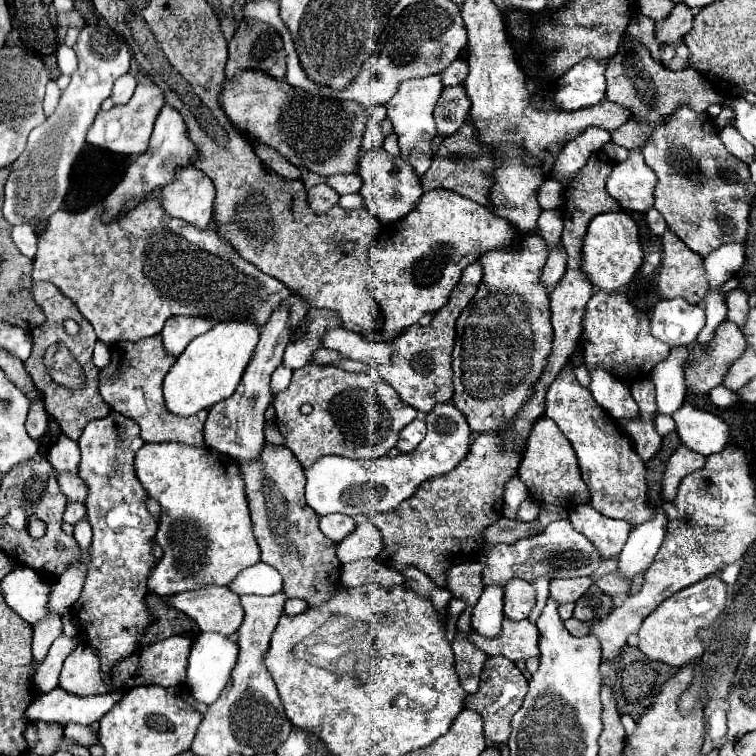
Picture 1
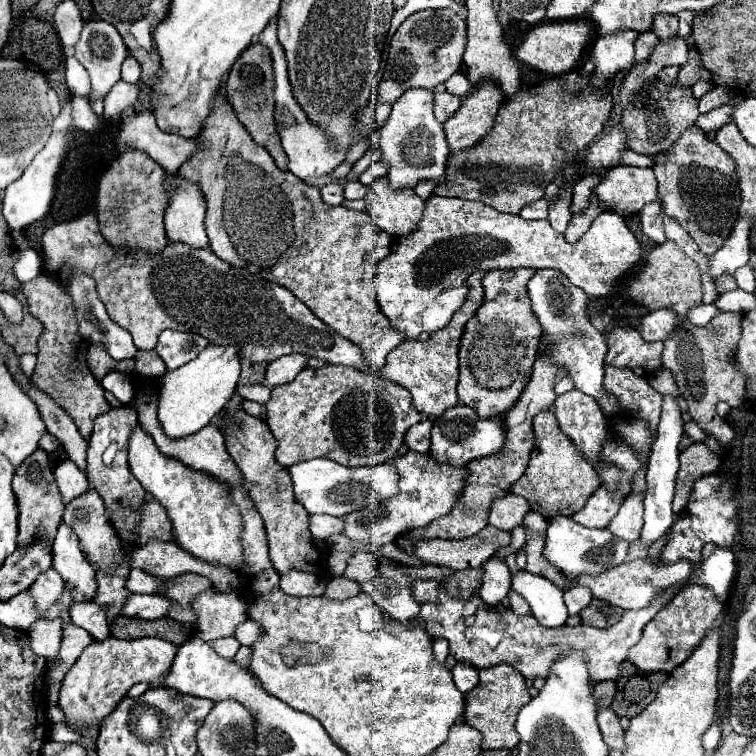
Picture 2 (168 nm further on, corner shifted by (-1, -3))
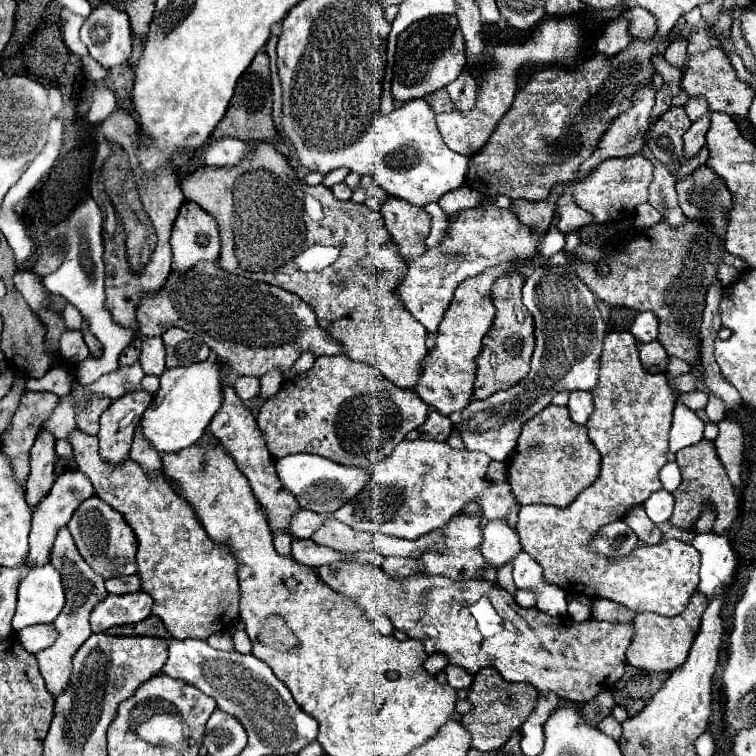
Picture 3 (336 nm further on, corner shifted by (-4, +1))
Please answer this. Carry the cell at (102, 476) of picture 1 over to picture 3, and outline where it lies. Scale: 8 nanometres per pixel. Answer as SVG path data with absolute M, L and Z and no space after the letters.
M134 390L112 402L100 416L100 456L106 462L120 464L122 458L128 458L134 430L150 402L152 394L146 390Z

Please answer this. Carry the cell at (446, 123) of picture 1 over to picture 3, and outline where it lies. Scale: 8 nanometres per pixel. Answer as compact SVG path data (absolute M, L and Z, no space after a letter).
M444 88L438 90L438 92L434 92L434 94L430 94L430 96L426 96L426 100L428 100L430 108L432 108L436 114L440 114L440 112L452 112L452 110L454 110L454 106L450 104Z

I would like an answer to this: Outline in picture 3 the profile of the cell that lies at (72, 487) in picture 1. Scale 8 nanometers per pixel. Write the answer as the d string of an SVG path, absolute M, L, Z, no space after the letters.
M92 496L86 500L86 504L80 504L78 512L70 518L68 530L76 542L78 552L88 562L88 566L100 574L104 580L110 578L122 578L136 574L136 536L124 516L116 512L114 508L106 506L98 496Z

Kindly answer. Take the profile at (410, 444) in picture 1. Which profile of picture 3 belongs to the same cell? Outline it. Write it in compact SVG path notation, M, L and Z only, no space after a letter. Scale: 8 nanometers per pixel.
M432 412L428 414L426 422L422 424L422 428L418 430L420 432L420 438L424 440L436 440L436 442L446 442L450 432L452 432L452 420L440 412Z

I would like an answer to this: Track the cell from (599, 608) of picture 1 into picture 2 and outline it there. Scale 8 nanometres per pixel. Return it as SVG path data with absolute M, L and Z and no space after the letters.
M593 598L591 604L587 608L581 610L581 624L587 624L587 626L599 626L599 628L607 628L611 624L615 624L623 614L623 608L617 608L617 606L611 606L603 600L597 600Z

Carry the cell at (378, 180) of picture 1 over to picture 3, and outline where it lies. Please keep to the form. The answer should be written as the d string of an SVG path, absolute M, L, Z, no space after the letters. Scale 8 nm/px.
M388 196L380 212L406 262L410 256L422 254L426 250L424 240L430 234L430 214L424 208L414 208L412 204L406 204L406 200Z

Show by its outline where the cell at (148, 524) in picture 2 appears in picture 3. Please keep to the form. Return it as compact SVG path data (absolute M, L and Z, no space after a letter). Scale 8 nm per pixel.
M74 430L70 434L70 444L74 448L74 460L78 468L90 478L96 496L110 504L114 510L118 510L130 528L134 530L138 538L138 552L136 552L136 564L138 564L138 578L142 582L142 592L150 594L154 598L152 614L162 618L166 630L172 634L174 640L186 640L186 638L198 638L208 640L212 634L230 630L234 622L238 620L238 602L240 602L240 584L238 584L238 560L232 554L232 550L226 544L216 544L210 540L210 536L200 526L198 518L194 516L194 510L176 496L172 484L162 476L162 472L148 474L142 470L142 466L130 458L126 458L120 464L110 464L100 458L98 454L98 438L86 436L80 430Z

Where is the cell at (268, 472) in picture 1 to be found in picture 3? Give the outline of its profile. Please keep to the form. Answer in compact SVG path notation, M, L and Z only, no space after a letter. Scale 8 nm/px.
M224 386L222 394L224 394L224 402L222 402L220 410L214 414L214 418L210 420L208 430L218 438L218 442L226 448L226 452L234 458L240 472L248 478L256 500L262 504L262 508L266 508L266 512L270 512L272 528L282 528L284 532L288 532L290 516L298 510L298 502L290 496L290 492L286 492L278 484L278 476L274 472L274 458L270 456L266 442L262 440L262 434L258 432L254 414L248 408L244 408L242 400L236 396L232 386Z

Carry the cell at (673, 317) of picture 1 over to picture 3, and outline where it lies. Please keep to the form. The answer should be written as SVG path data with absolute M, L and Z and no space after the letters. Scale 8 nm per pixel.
M642 312L636 316L632 328L630 328L632 336L638 342L652 342L658 336L658 320L652 312Z

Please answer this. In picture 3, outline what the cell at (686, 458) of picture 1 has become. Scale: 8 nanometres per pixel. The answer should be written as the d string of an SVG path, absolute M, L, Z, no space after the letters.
M700 440L698 444L686 446L680 452L676 452L676 462L682 470L682 484L672 492L676 506L674 506L674 514L670 518L670 524L686 530L686 532L694 532L696 528L696 520L702 512L702 506L710 504L716 510L716 524L714 524L714 532L722 534L724 530L728 530L738 514L738 498L734 494L734 488L726 476L726 470L722 468L722 462L718 460L714 442L710 440Z

